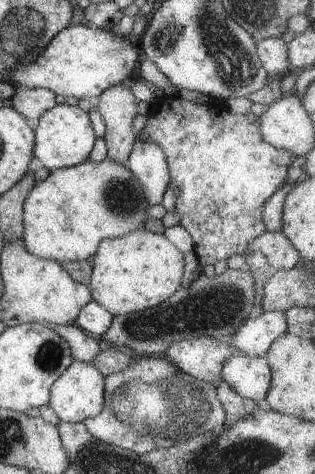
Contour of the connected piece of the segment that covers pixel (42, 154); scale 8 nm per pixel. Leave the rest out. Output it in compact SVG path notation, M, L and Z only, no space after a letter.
M56 105L40 115L38 127L34 131L34 160L50 172L79 165L89 159L97 140L90 117L78 106Z

